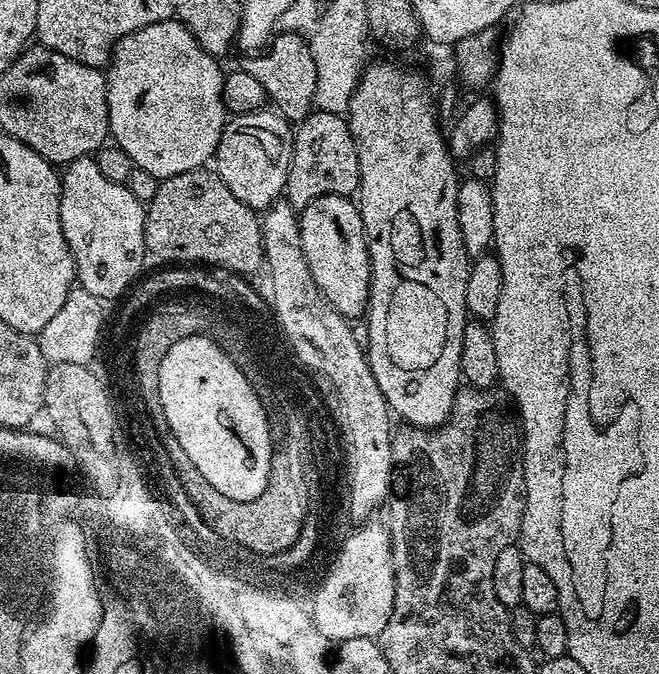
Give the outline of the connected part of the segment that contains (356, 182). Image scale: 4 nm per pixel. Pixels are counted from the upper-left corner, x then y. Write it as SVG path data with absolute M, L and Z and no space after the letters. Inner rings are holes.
M313 111L299 121L292 138L292 157L284 196L290 206L302 210L314 198L351 197L360 186L358 150L348 129L347 119L339 112Z

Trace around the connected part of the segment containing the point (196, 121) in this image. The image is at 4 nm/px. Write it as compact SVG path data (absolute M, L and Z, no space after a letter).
M175 18L142 26L123 36L112 49L112 58L106 68L108 131L115 147L122 149L135 167L154 174L159 181L205 167L215 157L226 123L222 98L226 72L220 69L220 64L217 57L211 56L196 41L192 31Z

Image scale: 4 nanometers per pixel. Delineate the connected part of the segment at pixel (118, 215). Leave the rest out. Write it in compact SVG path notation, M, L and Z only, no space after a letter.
M92 156L78 158L63 169L60 182L62 230L76 263L76 279L79 287L90 290L90 292L100 292L101 302L115 301L122 294L128 280L132 280L136 268L140 268L138 258L142 249L142 229L146 208L145 205L136 208L137 200L134 194L130 194L127 184L119 184L106 178L106 174L98 170Z

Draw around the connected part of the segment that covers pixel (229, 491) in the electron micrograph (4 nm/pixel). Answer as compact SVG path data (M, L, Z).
M208 335L182 338L170 346L162 358L158 385L166 421L182 449L192 455L194 466L199 467L203 477L208 476L209 489L238 502L258 498L258 494L266 490L272 465L271 430L263 401L235 362Z

